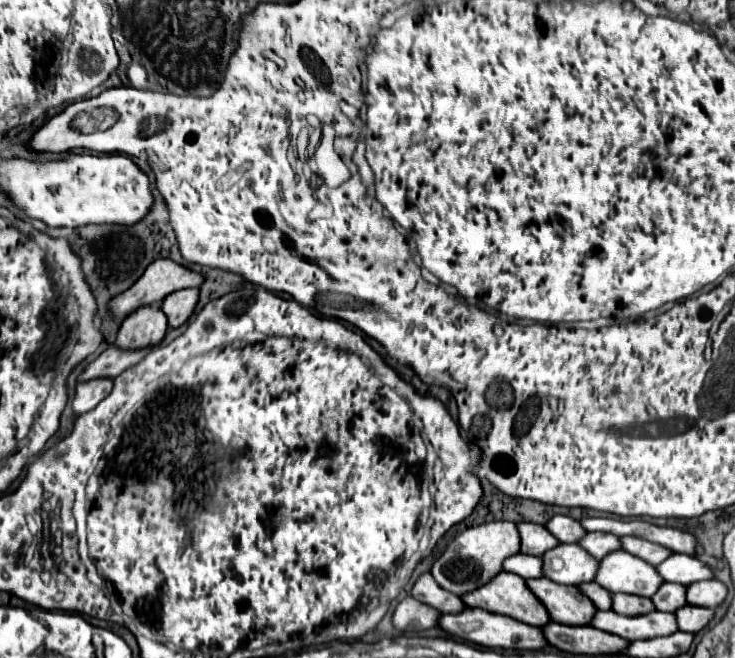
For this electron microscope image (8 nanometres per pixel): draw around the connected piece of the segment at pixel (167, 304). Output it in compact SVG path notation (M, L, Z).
M181 289L163 299L161 309L169 319L169 327L181 327L193 313L199 301L199 289Z

